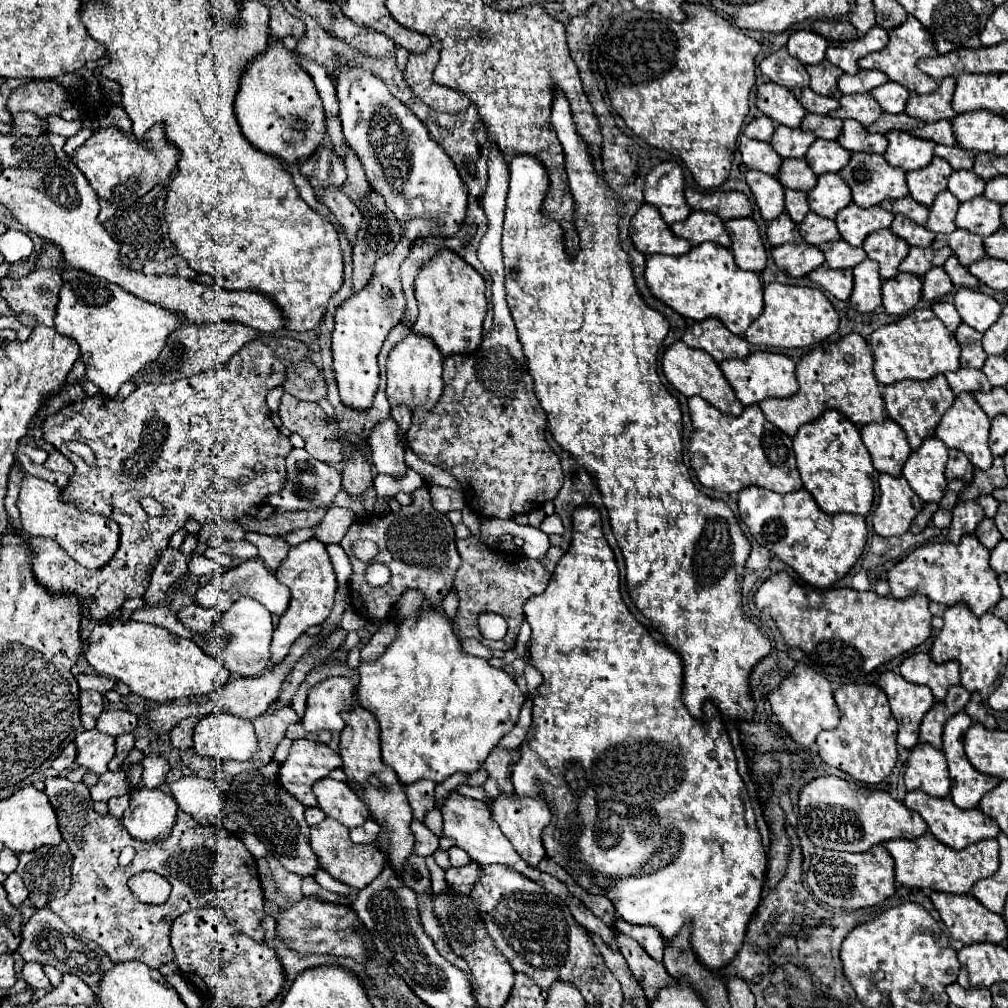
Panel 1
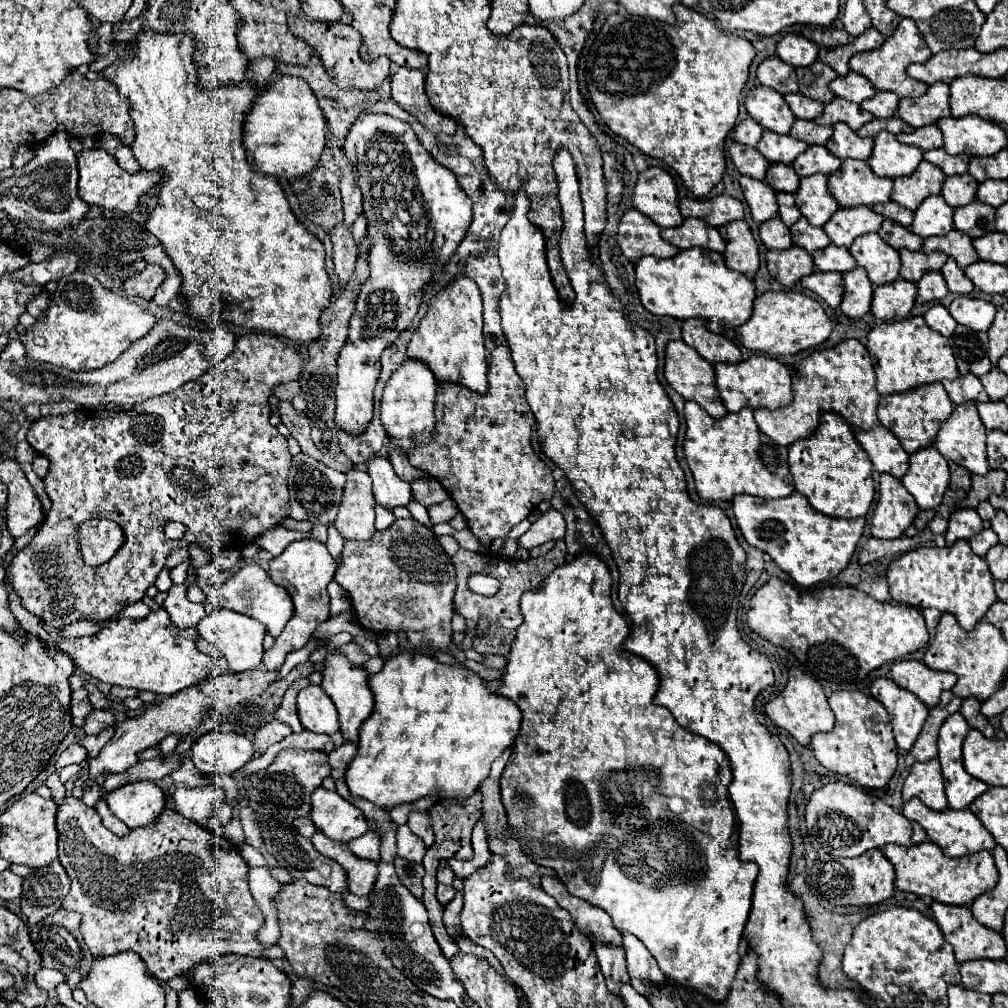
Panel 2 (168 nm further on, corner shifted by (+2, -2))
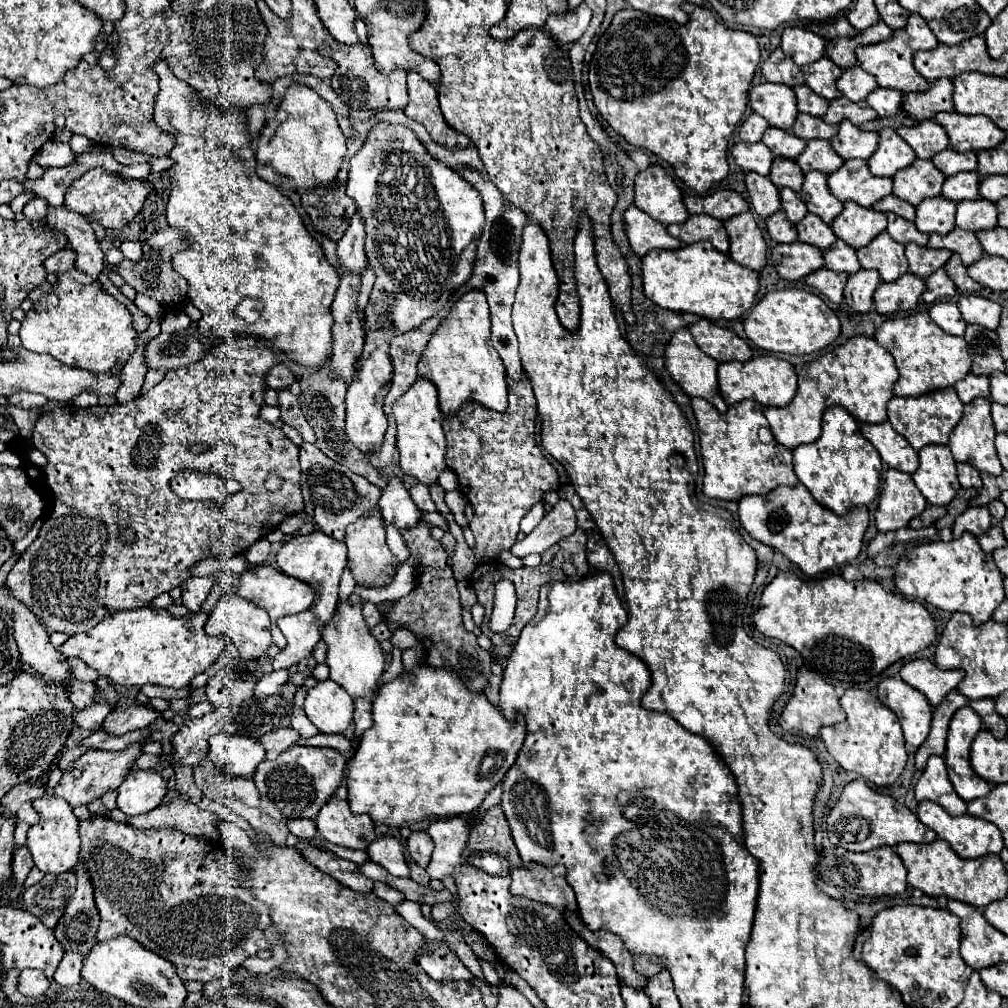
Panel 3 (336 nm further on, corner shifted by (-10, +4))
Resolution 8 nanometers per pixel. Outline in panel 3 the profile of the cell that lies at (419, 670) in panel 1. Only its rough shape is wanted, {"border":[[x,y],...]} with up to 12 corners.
{"border":[[431,665],[377,689],[351,811],[471,813],[525,733]]}

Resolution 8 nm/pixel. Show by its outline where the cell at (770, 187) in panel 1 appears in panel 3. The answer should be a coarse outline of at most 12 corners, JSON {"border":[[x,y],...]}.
{"border":[[745,175],[753,209],[769,217],[781,209],[779,189],[769,177]]}

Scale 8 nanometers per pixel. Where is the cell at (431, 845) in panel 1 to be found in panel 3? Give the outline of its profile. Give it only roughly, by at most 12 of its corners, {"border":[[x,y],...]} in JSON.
{"border":[[425,831],[407,839],[409,855],[427,867],[433,841]]}

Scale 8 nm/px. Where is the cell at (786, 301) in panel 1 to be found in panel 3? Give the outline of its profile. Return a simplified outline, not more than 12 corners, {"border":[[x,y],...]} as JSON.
{"border":[[807,289],[767,293],[745,335],[765,351],[831,345],[839,317]]}

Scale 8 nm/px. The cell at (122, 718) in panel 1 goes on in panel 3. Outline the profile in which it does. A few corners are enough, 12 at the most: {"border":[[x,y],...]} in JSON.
{"border":[[107,701],[93,703],[77,711],[79,727],[99,731],[105,717],[113,711]]}

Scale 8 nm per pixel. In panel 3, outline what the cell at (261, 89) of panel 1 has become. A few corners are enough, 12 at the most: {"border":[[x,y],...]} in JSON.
{"border":[[303,83],[257,141],[257,175],[285,189],[337,177],[345,135]]}

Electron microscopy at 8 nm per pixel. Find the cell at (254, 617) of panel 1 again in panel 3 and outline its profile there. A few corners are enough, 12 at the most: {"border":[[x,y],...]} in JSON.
{"border":[[225,593],[205,631],[225,635],[243,661],[263,657],[271,621],[237,593]]}

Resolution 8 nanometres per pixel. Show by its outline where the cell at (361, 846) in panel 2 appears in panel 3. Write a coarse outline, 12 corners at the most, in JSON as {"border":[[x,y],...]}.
{"border":[[377,837],[367,847],[371,861],[391,875],[409,877],[395,837]]}

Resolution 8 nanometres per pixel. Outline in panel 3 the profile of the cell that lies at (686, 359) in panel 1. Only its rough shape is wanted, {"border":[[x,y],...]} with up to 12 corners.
{"border":[[687,329],[667,345],[667,371],[689,397],[705,397],[719,413],[717,361]]}

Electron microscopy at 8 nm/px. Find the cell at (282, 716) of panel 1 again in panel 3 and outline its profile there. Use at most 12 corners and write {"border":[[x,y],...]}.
{"border":[[295,729],[265,733],[259,741],[267,759],[277,759],[299,739]]}

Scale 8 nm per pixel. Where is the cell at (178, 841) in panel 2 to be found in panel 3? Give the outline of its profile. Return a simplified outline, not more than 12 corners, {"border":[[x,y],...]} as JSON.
{"border":[[79,821],[119,935],[183,981],[259,949],[271,907],[221,841]]}

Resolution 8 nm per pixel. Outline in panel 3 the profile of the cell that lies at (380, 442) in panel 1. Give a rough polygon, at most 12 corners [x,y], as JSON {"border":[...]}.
{"border":[[399,477],[381,491],[383,521],[409,529],[421,517]]}

